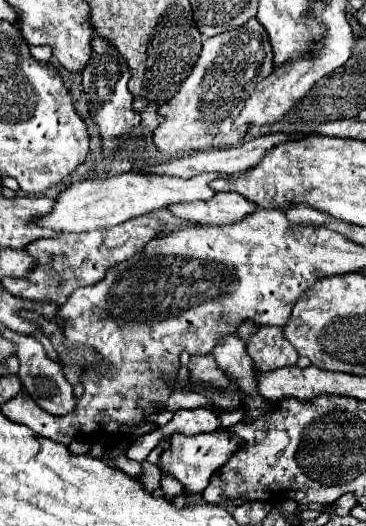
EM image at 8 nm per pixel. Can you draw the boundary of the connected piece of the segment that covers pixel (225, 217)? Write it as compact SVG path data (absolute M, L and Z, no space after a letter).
M218 192L212 200L192 202L192 204L174 204L170 206L174 216L190 220L196 224L234 224L244 216L256 210L256 204L246 200L240 194Z

